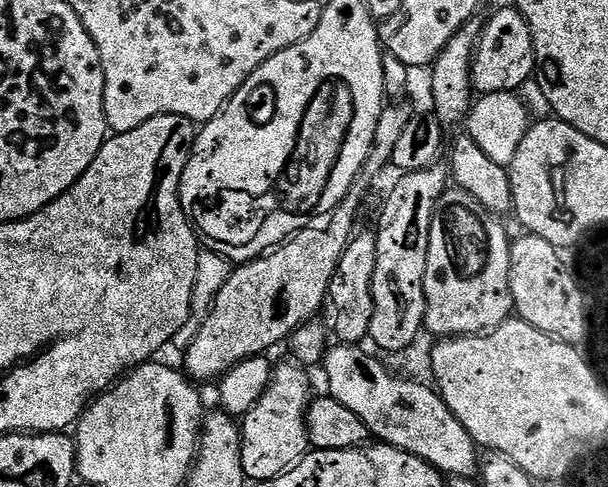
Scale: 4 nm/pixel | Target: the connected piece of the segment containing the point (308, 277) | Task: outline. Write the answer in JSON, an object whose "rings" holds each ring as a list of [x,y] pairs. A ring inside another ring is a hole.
{"rings":[[[387,107],[379,115],[375,139],[361,174],[351,183],[351,191],[327,215],[319,215],[306,229],[294,233],[288,241],[260,256],[256,261],[241,263],[232,270],[222,290],[213,301],[209,314],[189,348],[184,350],[183,369],[194,382],[213,381],[225,376],[240,361],[268,354],[280,341],[288,342],[295,330],[312,322],[326,304],[331,279],[339,259],[355,236],[353,224],[357,212],[373,185],[373,180],[390,168],[395,146],[407,127],[410,110]]]}

